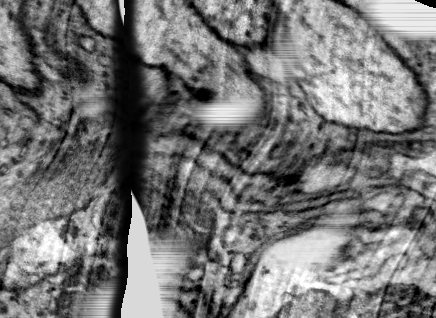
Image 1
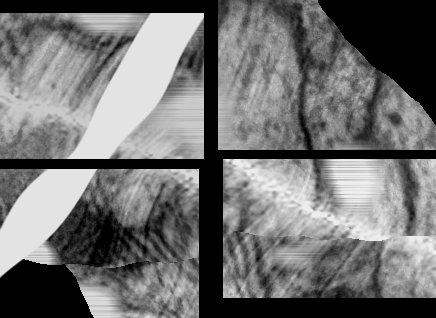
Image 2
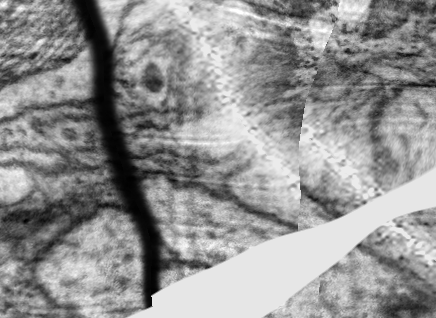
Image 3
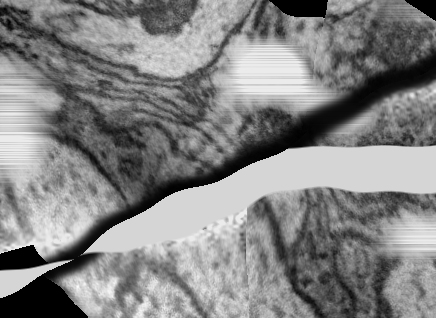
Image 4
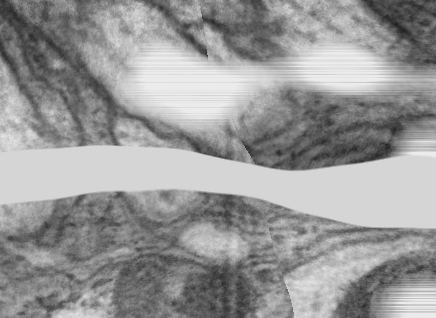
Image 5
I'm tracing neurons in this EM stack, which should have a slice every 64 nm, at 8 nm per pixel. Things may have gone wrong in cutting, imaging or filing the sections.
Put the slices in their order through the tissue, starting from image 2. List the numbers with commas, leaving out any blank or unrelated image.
2, 5, 3, 4, 1

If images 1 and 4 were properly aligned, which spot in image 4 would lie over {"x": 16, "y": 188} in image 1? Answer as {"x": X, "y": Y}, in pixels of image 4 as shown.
{"x": 431, "y": 121}

